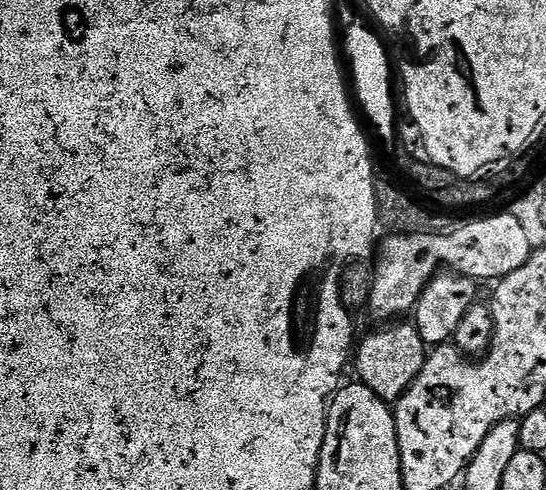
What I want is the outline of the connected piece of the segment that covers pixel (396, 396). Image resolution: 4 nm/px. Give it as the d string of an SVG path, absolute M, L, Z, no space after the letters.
M397 320L382 326L385 326L382 330L374 329L356 343L356 377L367 388L371 388L375 396L379 396L384 402L395 404L405 395L407 388L411 388L415 376L423 372L427 347L412 321Z

